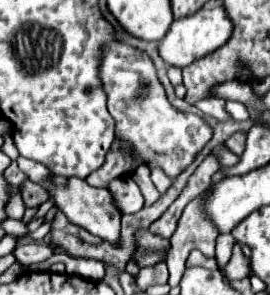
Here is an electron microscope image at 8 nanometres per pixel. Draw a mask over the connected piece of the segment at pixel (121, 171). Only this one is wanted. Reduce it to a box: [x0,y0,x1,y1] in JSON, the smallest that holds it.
[86,137,140,187]

